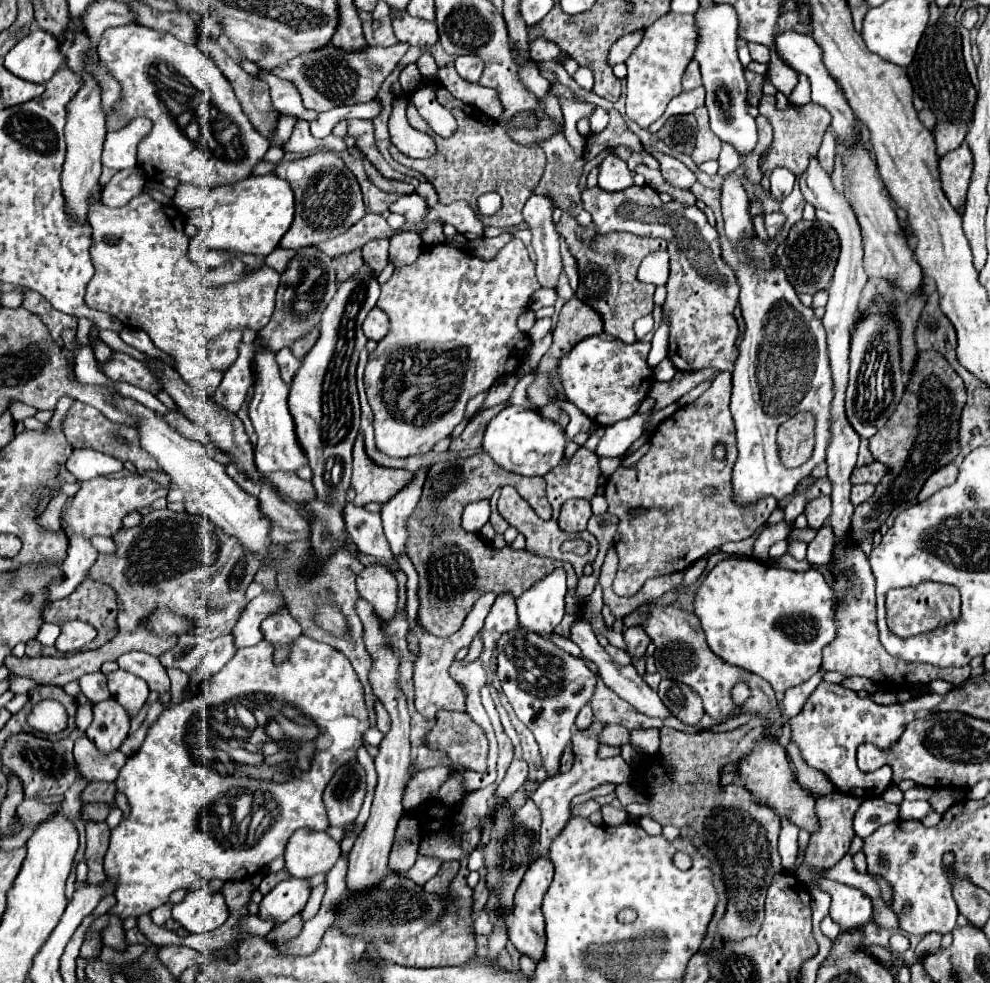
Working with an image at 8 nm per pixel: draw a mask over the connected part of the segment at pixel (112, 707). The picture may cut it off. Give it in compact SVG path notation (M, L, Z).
M109 698L107 702L99 702L93 708L93 724L87 728L89 740L101 750L101 752L113 752L121 746L121 742L129 734L129 722L131 716L115 698Z

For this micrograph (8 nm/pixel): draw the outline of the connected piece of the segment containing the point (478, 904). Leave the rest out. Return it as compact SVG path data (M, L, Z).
M480 876L480 880L477 886L473 889L473 910L480 910L484 906L484 902L487 902L489 897L489 890L486 885L484 876Z

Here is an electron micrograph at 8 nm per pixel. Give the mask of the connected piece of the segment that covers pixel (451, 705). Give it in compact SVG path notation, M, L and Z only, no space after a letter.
M485 594L483 598L479 598L475 602L473 610L471 610L471 616L467 616L463 628L459 632L455 632L453 636L449 636L449 638L435 638L435 636L429 636L425 630L415 632L419 636L419 646L421 646L421 654L417 656L415 668L413 668L413 682L419 684L419 688L415 688L415 706L425 718L433 720L437 710L441 710L441 708L449 708L449 710L455 710L455 712L465 710L465 706L463 706L463 690L459 690L459 684L449 676L449 666L451 666L457 650L463 648L463 646L469 646L473 636L477 632L481 632L485 616L489 614L493 602L495 602L495 594Z

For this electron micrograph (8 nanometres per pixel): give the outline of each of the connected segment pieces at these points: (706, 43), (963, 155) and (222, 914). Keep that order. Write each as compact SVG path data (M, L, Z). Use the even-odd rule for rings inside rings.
M711 4L707 8L699 8L695 20L701 36L695 50L695 60L701 66L703 86L707 90L705 106L709 110L709 126L721 142L731 144L739 156L747 156L755 150L759 134L755 118L747 112L749 100L747 82L743 76L745 70L737 58L737 14L727 4Z
M967 142L939 158L941 188L953 208L959 208L967 196L967 182L971 178L971 150Z
M199 888L199 890L191 890L183 902L173 906L173 920L177 920L185 930L193 932L193 934L201 934L201 932L211 932L215 928L219 928L225 920L227 920L227 904L221 892L213 892L211 888Z

